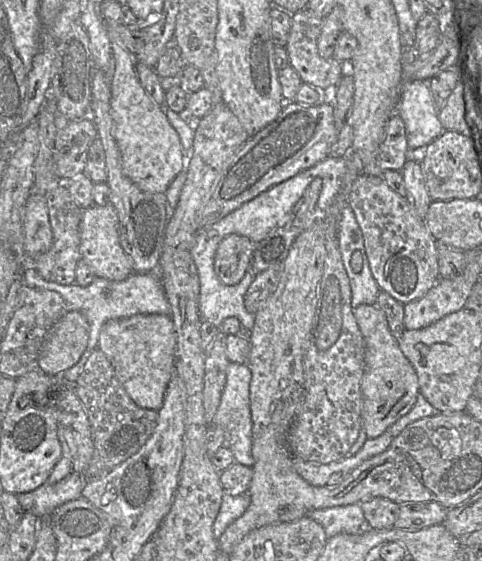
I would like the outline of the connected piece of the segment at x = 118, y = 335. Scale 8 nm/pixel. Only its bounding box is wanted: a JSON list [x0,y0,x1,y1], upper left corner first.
[98,314,176,411]

